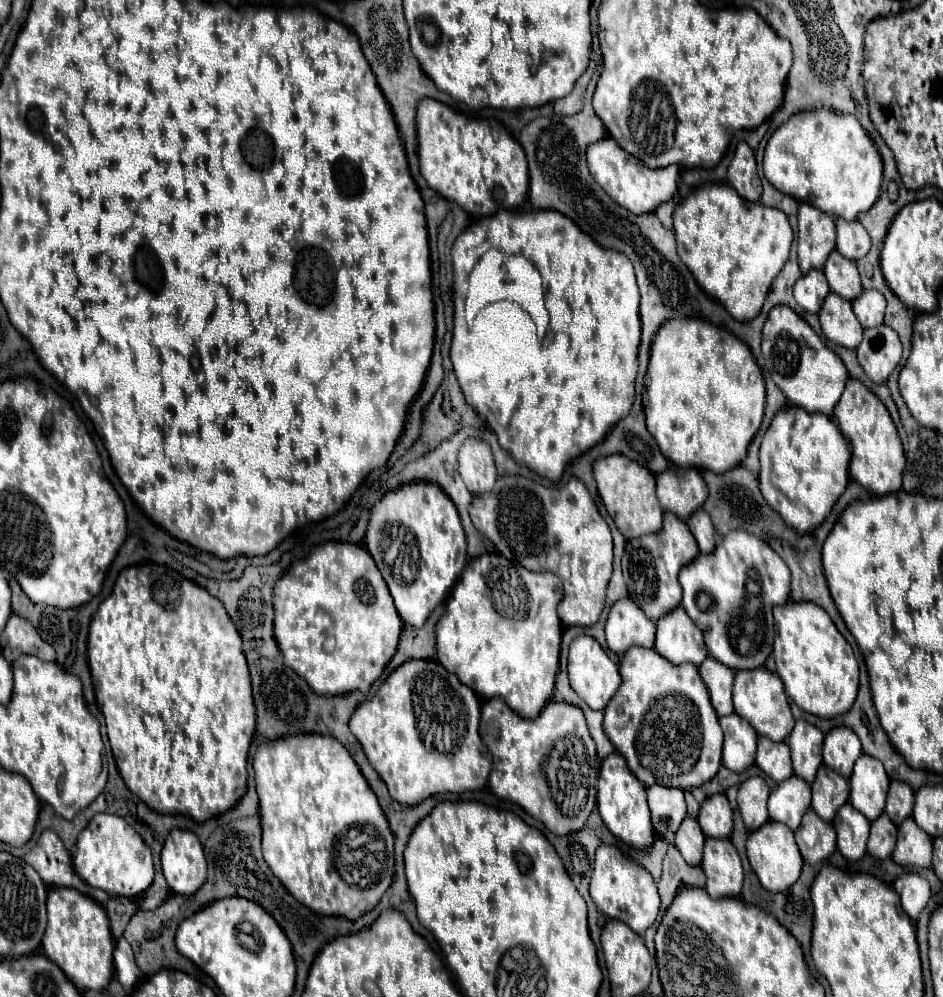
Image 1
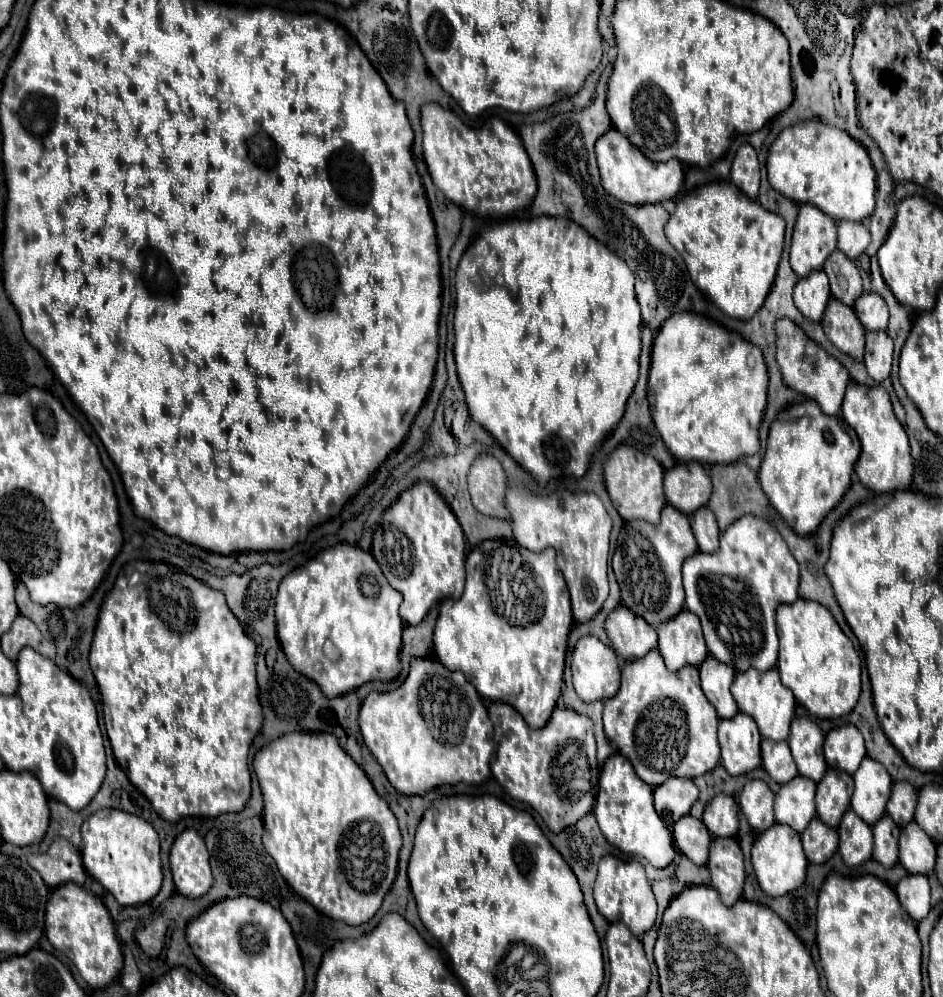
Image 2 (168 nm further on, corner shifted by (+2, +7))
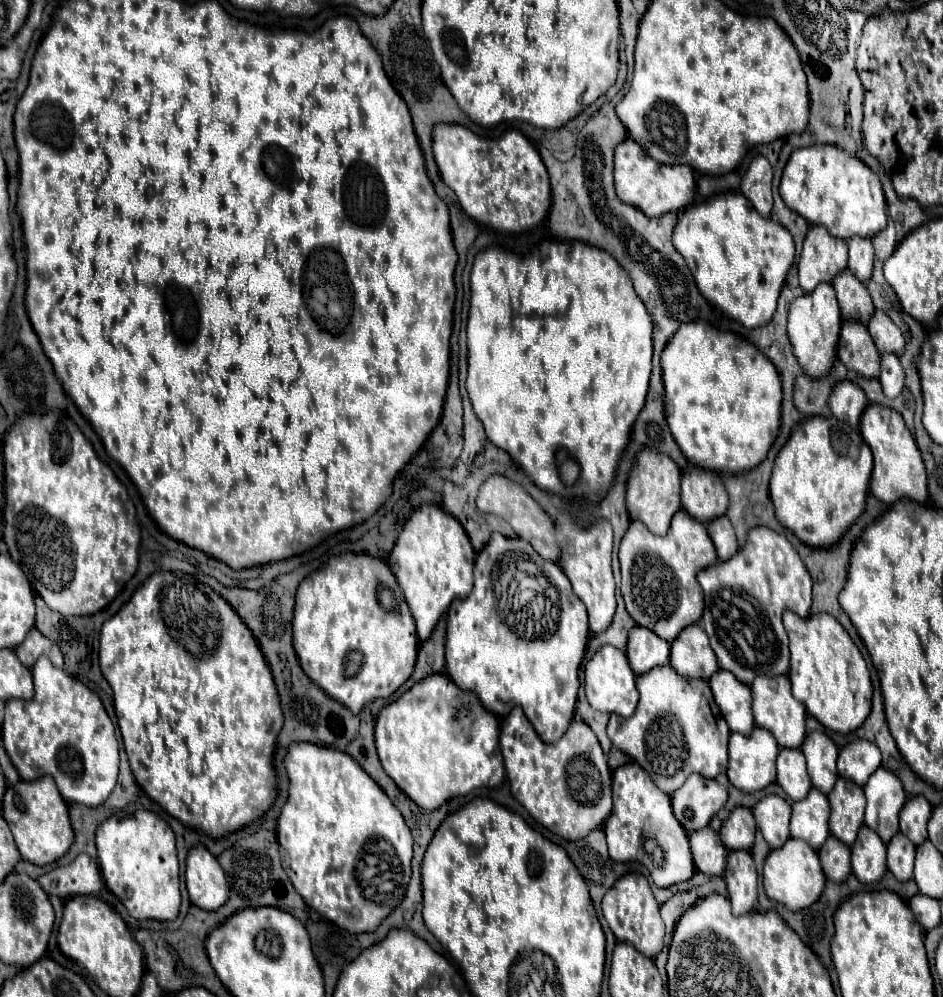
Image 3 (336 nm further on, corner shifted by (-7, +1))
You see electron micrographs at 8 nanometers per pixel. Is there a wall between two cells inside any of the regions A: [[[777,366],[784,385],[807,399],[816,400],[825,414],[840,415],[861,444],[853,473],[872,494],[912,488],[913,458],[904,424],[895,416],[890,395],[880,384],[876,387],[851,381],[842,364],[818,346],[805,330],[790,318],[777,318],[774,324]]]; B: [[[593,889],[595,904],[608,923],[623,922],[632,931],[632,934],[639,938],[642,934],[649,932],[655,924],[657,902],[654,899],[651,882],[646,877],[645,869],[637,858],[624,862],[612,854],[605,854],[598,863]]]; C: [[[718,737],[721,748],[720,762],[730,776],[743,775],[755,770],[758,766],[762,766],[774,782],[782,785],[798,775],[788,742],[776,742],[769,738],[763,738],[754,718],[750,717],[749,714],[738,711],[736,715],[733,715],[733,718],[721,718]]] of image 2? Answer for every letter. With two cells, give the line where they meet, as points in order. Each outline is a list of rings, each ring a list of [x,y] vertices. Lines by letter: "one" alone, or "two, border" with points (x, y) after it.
A: two, border (850, 380), (843, 395), (840, 414)
B: one
C: two, border (763, 738), (760, 741), (761, 765)

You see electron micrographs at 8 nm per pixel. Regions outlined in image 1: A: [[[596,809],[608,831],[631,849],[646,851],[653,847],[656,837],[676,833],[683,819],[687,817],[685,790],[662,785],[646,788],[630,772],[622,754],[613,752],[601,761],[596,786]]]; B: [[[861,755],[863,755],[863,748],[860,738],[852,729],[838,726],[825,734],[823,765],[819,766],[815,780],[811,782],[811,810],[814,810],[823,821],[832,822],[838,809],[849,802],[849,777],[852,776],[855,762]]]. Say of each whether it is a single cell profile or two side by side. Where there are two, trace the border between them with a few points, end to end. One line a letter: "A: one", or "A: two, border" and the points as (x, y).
A: two, border (647, 788), (646, 802), (650, 811), (651, 825), (656, 836)
B: two, border (823, 764), (826, 764), (848, 780)

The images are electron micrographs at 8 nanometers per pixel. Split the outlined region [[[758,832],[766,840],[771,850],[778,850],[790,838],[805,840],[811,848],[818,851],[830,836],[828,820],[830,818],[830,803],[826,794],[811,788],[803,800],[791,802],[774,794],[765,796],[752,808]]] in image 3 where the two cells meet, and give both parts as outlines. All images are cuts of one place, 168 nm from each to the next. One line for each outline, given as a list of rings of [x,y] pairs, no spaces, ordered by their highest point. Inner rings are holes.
[[[811,788],[803,800],[792,803],[791,838],[805,840],[818,851],[830,836],[830,803],[826,794]]]
[[[774,794],[765,796],[752,808],[758,832],[766,840],[771,850],[778,850],[790,835],[792,803]]]

